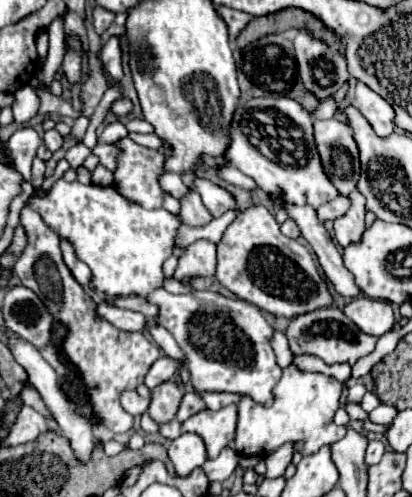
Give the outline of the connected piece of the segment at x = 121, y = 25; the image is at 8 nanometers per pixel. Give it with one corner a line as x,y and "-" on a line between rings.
119,13
116,15
116,19
114,24
112,24
112,28
110,30
106,30
101,36
101,41
104,44
108,41
109,38
113,36
121,36
126,31
126,18
127,13

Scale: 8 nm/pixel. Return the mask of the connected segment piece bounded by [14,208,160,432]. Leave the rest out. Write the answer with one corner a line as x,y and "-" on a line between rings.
24,208
20,214
20,224
24,226
28,244
14,264
16,276
26,288
34,290
40,296
40,300
48,306
56,320
68,326
70,334
64,340
64,352
68,360
82,372
82,380
90,390
94,412
112,432
128,432
134,418
120,406
120,394
124,390
138,388
144,382
146,372
160,358
158,346
152,344
144,334
118,330
108,320
100,318
100,314
96,314
94,300
74,280
62,260
60,238
34,210

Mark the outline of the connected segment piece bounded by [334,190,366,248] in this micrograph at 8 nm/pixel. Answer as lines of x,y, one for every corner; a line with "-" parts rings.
354,190
350,194
350,200
352,200
350,210
342,218
334,220
336,240
342,248
350,246
352,242
360,242
360,238
366,230
366,226
364,226
364,196
358,190

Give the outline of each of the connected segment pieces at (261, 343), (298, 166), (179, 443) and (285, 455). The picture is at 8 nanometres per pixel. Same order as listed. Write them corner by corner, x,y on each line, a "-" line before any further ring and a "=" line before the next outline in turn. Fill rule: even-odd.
164,288
154,292
154,304
160,306
160,318
170,318
160,322
170,324
170,334
180,344
190,366
196,392
248,394
262,406
272,404
272,388
280,380
282,370
276,364
276,354
268,340
274,328
256,306
208,290
176,296
168,294
=
250,98
240,104
232,116
230,144
224,158
230,166
238,168
242,174
254,178
254,182
268,194
284,192
288,202
302,202
314,208
330,202
338,196
328,176
322,170
320,156
316,152
312,134
312,116
296,100
290,98
-
254,144
268,144
270,152
278,160
270,160
=
182,434
176,440
172,440
168,448
168,458
172,460
178,476
188,476
208,458
204,440
198,434
=
284,444
280,446
274,454
266,456
266,466
268,466
268,472
264,474
266,478
278,478
278,476
284,476
290,460
292,460
292,452
294,452
294,446
292,444

